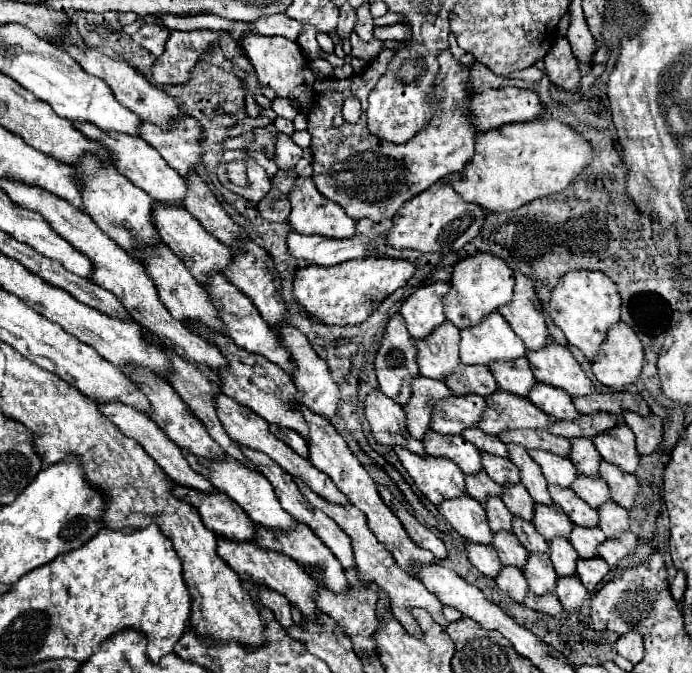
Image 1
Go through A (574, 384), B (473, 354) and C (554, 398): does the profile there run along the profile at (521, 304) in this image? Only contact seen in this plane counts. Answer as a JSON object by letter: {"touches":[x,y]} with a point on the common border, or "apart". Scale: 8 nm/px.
{"A":{"touches":[539,349]},"B":{"touches":[512,329]},"C":"apart"}

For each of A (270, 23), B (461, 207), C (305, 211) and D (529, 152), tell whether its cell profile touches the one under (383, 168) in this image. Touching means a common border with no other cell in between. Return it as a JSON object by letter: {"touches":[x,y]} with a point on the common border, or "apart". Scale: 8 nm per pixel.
{"A":{"touches":[278,35]},"B":{"touches":[423,191]},"C":{"touches":[332,200]},"D":{"touches":[473,152]}}

